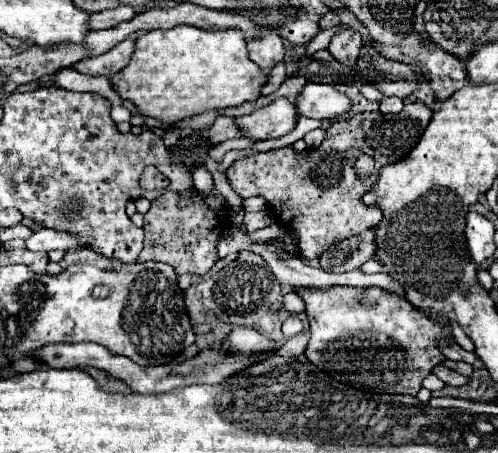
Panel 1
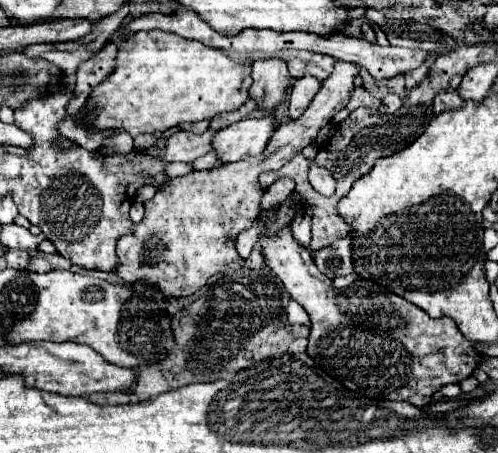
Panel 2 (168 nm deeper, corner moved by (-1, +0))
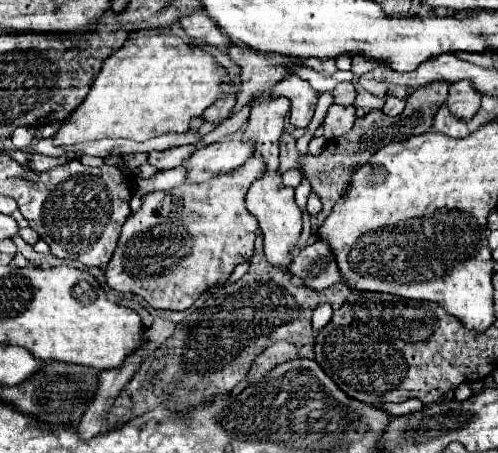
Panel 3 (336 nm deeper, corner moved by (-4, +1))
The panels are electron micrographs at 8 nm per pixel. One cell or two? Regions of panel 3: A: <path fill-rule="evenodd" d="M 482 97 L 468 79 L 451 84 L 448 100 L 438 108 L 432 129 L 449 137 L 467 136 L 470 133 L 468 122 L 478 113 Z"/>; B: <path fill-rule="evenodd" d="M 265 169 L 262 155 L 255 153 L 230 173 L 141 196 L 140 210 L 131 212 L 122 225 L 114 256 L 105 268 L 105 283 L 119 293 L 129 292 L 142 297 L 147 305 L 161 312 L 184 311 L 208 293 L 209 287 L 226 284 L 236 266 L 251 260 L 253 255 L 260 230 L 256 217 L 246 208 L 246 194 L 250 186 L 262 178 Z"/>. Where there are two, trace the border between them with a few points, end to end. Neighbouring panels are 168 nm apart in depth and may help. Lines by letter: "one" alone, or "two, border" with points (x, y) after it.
A: two, border (446, 102), (448, 107), (467, 123)
B: one

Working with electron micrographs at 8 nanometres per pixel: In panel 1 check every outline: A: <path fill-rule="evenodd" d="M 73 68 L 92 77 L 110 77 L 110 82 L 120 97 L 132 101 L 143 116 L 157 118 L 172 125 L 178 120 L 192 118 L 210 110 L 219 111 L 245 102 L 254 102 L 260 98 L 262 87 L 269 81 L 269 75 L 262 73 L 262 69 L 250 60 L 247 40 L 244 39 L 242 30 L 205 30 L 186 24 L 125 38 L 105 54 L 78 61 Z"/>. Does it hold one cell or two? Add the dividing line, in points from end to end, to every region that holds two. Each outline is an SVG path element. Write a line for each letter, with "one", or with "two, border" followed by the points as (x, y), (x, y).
A: two, border (136, 36), (131, 58), (124, 67), (110, 77)

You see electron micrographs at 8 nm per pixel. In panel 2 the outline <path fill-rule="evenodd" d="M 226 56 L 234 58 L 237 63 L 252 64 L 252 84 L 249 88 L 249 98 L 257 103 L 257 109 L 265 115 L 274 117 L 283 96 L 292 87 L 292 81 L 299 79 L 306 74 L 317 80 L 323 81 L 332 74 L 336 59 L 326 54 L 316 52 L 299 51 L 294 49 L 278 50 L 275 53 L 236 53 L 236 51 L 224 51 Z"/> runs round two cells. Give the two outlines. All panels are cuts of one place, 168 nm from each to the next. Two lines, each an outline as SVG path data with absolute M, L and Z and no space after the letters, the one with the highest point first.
M294 49L278 50L275 53L236 53L236 51L224 51L226 56L234 58L237 63L252 64L260 59L283 59L287 63L291 79L299 79L306 74L317 80L323 81L332 74L336 59L326 54L316 52L299 51Z
M260 59L252 65L251 71L252 84L249 88L249 98L257 103L257 109L265 115L274 117L283 96L292 87L292 79L289 76L287 63L283 59Z

